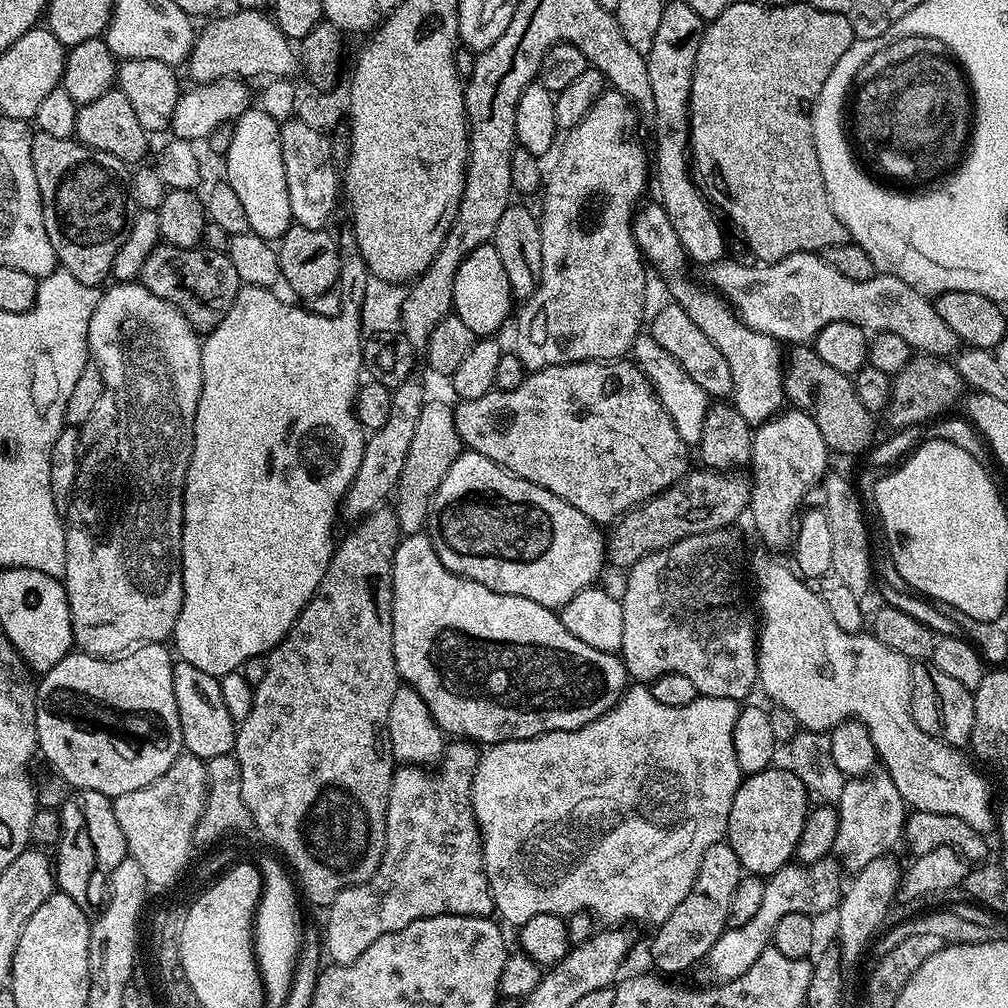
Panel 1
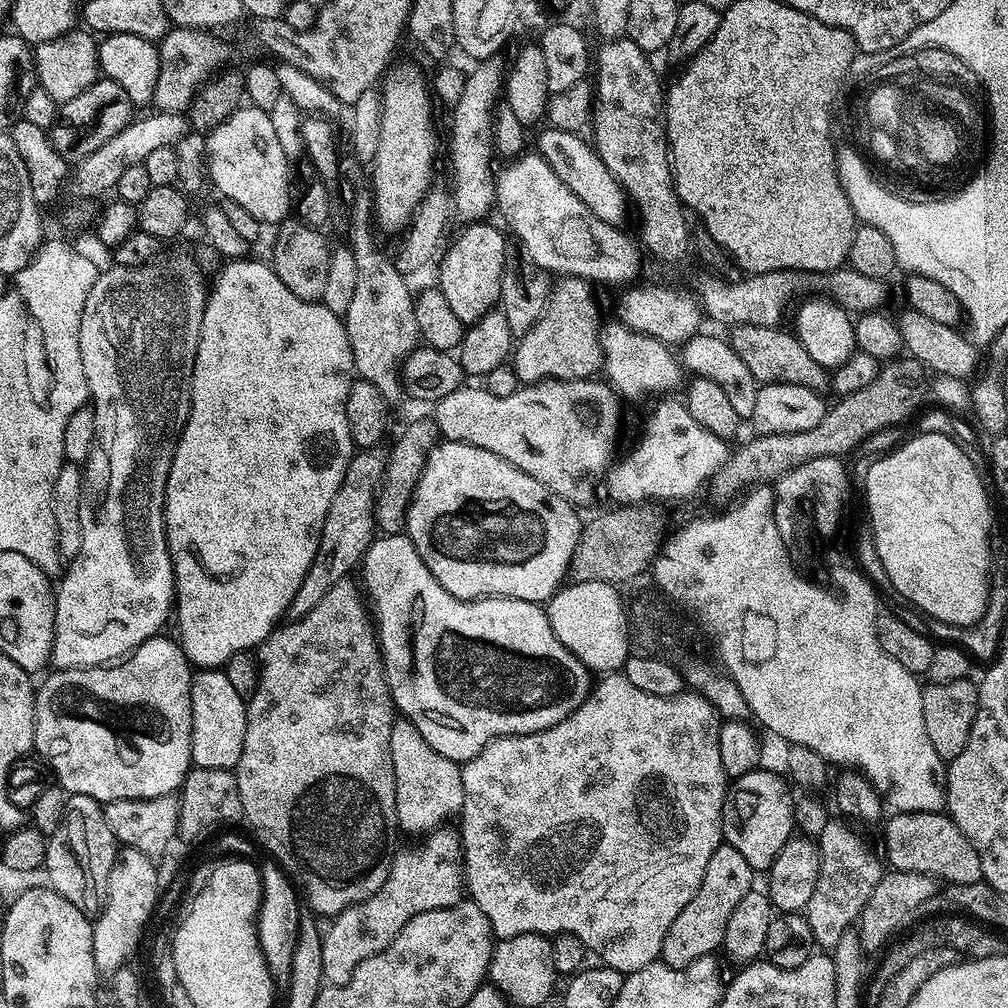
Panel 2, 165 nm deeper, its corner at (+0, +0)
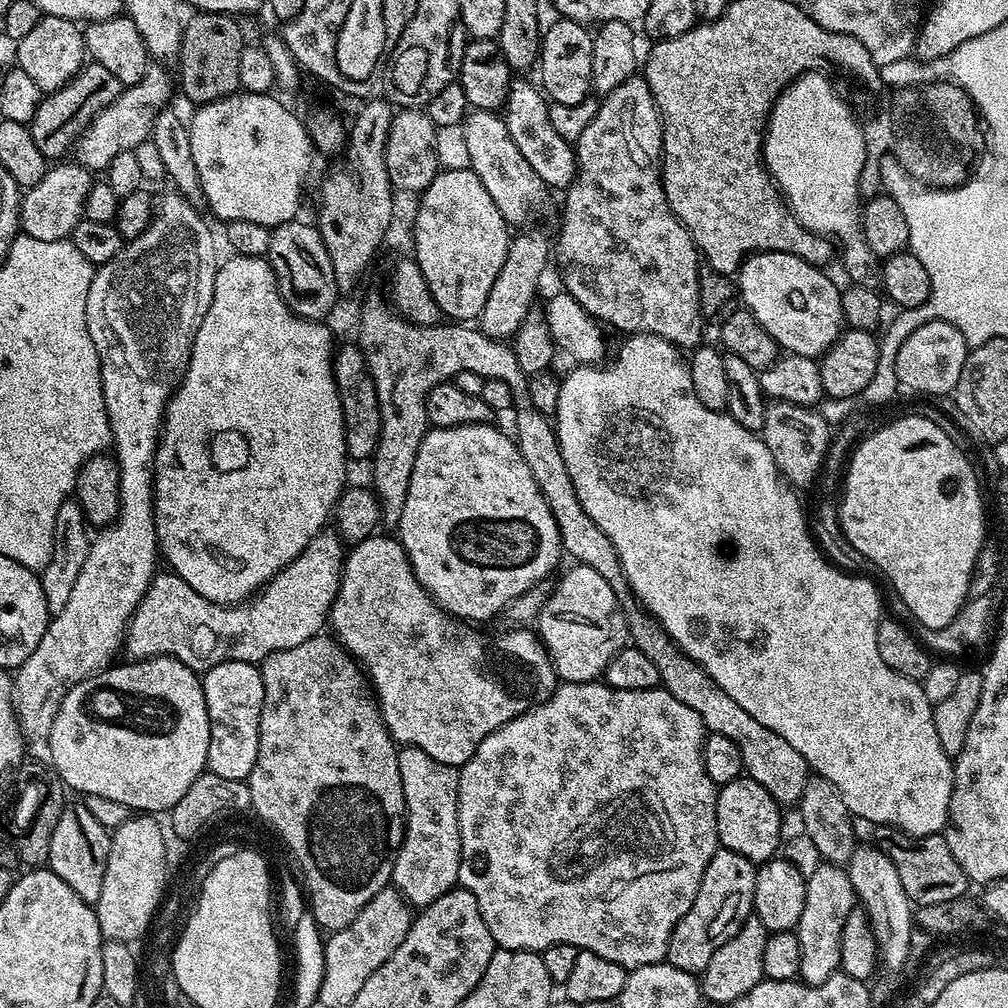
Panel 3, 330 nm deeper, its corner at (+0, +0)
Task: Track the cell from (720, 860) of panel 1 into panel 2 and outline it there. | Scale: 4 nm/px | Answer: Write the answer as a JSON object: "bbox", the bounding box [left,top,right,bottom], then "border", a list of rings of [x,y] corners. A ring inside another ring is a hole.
{"bbox":[660,843,754,968],"border":[[[720,843],[718,850],[710,854],[710,863],[706,865],[706,874],[702,878],[702,886],[698,886],[698,894],[686,902],[686,910],[674,918],[670,930],[666,930],[666,942],[662,942],[660,960],[671,968],[685,968],[698,958],[711,956],[723,945],[726,938],[726,926],[730,922],[730,913],[738,907],[738,902],[753,891],[752,876],[754,870],[734,846]]]}

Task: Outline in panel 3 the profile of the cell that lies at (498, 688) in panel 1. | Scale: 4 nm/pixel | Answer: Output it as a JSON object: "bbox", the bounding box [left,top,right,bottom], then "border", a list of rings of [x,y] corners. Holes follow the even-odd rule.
{"bbox":[330,535,558,764],"border":[[[380,535],[353,543],[345,555],[344,575],[330,613],[331,631],[364,669],[384,716],[384,725],[397,745],[426,750],[438,762],[465,764],[494,730],[554,695],[558,677],[552,660],[539,635],[527,627],[513,627],[513,632],[504,632],[491,640],[475,632],[472,629],[475,627],[453,618],[418,582],[399,539]]]}

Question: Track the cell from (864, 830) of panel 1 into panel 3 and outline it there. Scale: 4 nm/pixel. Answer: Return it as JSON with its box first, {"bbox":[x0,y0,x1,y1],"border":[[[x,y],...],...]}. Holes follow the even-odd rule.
{"bbox":[795,862,857,984],"border":[[[821,862],[818,870],[807,877],[806,906],[802,906],[802,918],[795,926],[798,947],[802,949],[802,966],[799,979],[805,984],[821,984],[833,976],[842,958],[842,930],[850,910],[857,907],[856,891],[850,886],[847,871],[841,865]]]}

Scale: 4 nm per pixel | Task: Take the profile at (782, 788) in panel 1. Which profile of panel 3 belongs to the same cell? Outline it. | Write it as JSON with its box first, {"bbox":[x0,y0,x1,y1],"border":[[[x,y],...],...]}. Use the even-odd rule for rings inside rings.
{"bbox":[716,778,782,866],"border":[[[741,778],[723,785],[716,793],[716,817],[718,818],[719,847],[734,850],[742,858],[759,866],[777,855],[782,844],[780,836],[781,805],[758,782]]]}

